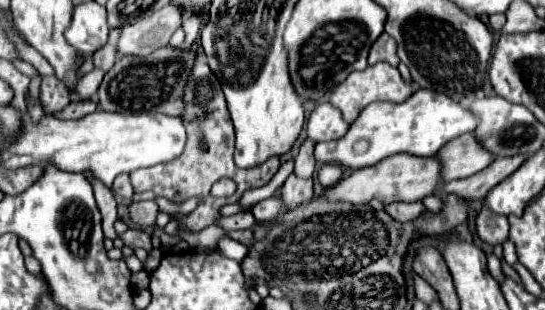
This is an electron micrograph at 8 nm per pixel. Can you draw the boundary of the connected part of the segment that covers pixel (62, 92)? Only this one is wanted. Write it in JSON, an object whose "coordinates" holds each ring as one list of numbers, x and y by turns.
{"coordinates":[[43,77,41,81,41,105,45,113,53,115,63,111,71,103,67,87,57,77]]}

